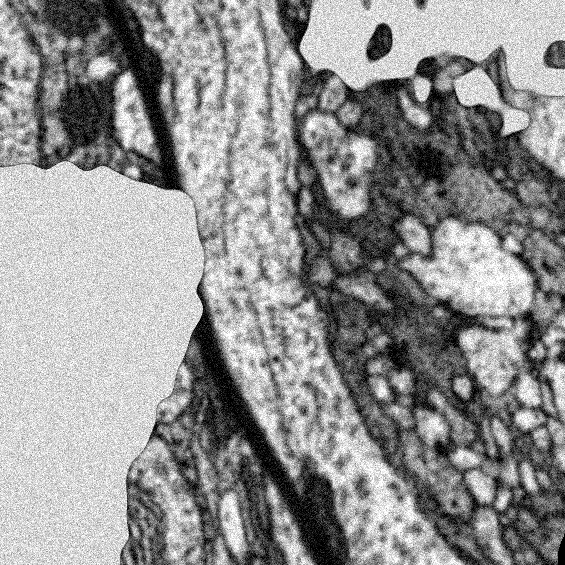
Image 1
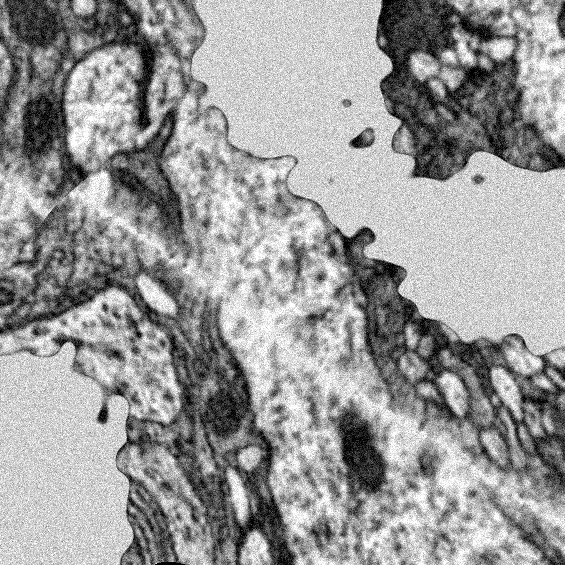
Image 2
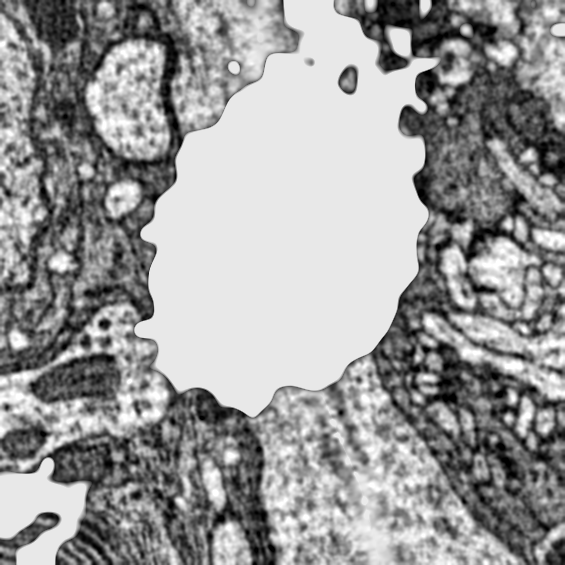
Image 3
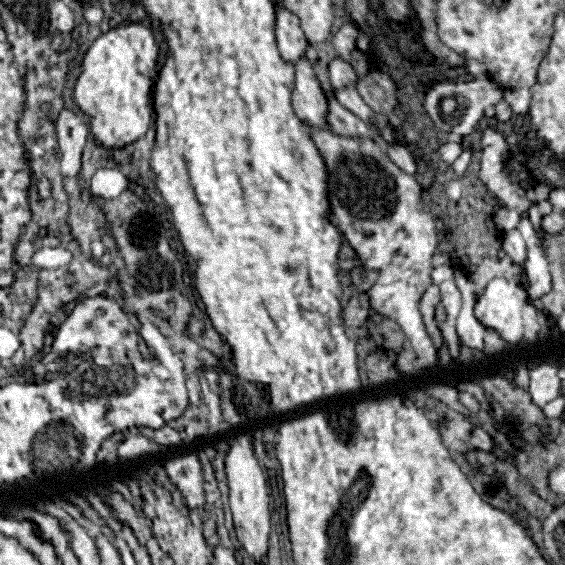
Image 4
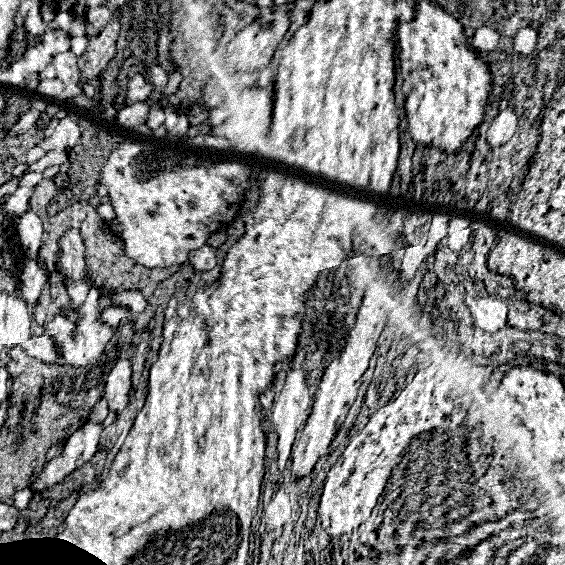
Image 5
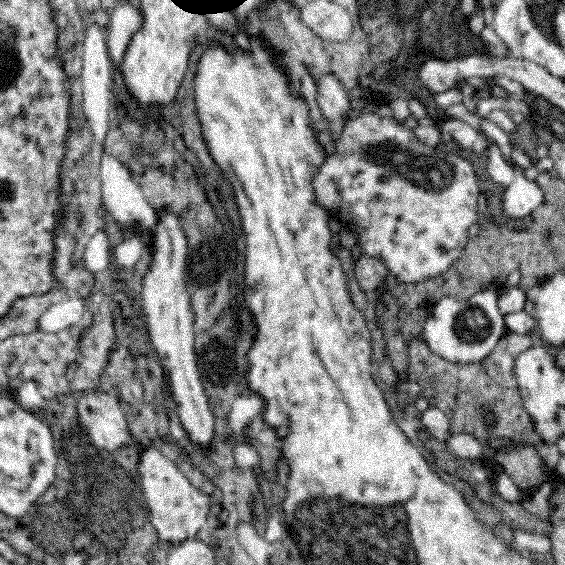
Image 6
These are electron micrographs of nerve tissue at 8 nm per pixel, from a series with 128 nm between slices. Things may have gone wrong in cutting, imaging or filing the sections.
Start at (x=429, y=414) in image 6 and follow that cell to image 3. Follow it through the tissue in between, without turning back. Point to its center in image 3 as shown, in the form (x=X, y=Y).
(x=480, y=473)

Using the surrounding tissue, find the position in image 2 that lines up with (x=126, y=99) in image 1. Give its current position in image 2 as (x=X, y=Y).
(x=74, y=121)

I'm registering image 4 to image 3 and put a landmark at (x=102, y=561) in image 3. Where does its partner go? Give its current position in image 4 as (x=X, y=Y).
(x=114, y=509)

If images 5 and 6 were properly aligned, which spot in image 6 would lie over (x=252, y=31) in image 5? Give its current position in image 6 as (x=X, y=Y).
(x=330, y=2)

